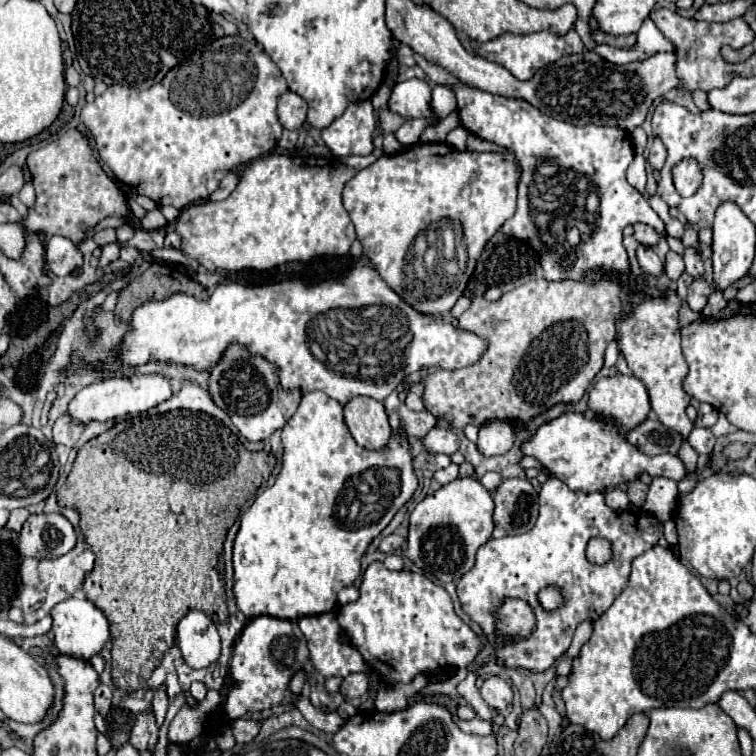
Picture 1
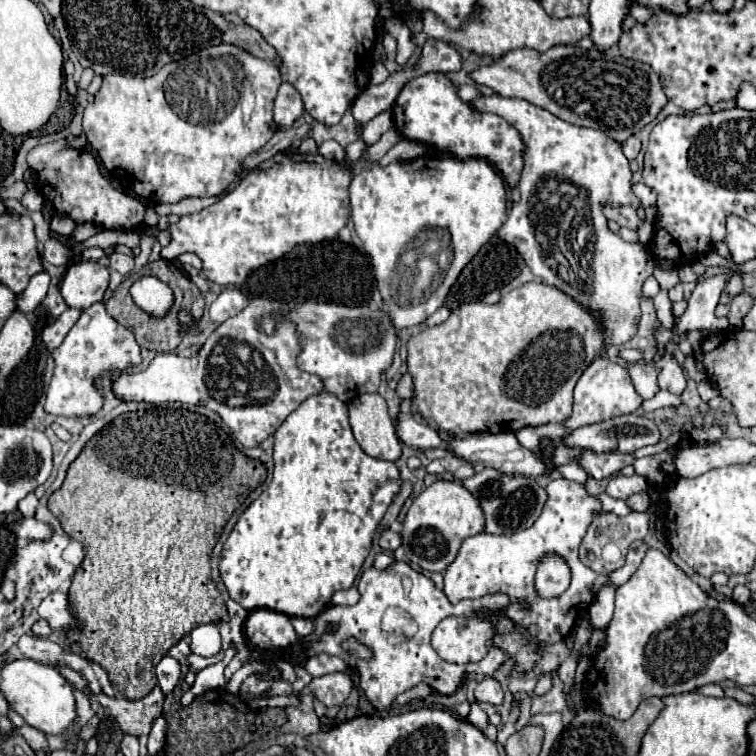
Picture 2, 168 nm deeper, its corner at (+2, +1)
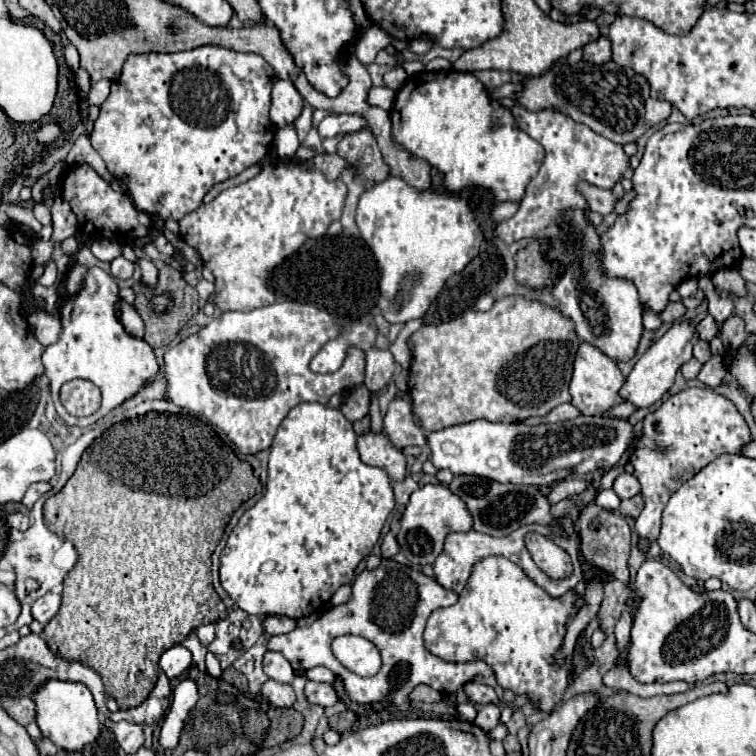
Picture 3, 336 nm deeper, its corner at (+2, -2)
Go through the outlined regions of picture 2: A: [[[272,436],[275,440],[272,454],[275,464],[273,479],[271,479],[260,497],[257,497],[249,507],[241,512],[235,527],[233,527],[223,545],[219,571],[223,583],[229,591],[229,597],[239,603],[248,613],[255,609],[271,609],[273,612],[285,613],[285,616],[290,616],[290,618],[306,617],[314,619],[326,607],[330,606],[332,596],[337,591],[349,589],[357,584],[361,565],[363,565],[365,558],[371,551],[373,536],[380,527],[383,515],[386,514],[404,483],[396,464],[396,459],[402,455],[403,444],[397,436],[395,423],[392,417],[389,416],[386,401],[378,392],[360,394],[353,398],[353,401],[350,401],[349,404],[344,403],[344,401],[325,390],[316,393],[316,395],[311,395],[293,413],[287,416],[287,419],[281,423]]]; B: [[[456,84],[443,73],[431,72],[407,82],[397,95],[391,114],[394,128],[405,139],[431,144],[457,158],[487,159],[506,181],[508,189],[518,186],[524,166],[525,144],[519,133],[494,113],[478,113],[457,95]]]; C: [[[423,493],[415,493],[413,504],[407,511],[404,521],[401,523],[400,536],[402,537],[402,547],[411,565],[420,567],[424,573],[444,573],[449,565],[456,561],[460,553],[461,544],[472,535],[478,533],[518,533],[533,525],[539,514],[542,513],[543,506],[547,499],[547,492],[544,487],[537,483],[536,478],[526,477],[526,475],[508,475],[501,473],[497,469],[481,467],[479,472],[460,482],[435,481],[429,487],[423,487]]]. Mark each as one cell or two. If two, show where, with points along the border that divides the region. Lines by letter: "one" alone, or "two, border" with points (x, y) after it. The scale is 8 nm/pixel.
A: two, border (348, 404), (347, 418), (356, 443), (371, 456), (395, 462)
B: one
C: two, border (462, 482), (482, 508), (485, 520), (484, 531)

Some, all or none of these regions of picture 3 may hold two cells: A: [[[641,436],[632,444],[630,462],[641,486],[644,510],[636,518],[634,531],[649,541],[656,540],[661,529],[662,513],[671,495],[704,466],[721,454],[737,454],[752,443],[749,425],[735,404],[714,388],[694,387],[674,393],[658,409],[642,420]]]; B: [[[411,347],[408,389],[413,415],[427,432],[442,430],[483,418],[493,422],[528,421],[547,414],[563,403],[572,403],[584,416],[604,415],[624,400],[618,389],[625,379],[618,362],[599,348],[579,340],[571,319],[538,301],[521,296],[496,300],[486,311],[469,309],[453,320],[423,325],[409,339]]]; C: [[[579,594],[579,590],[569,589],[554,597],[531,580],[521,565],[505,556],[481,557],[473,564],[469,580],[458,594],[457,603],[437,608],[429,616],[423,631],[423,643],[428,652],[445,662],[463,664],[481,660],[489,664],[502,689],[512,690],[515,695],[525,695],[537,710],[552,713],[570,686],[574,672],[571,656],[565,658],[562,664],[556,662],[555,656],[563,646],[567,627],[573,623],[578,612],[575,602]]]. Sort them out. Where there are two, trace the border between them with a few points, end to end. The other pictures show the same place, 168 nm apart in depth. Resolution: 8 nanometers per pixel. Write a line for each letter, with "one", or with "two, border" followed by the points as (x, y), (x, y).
A: one
B: two, border (580, 341), (573, 356), (572, 373), (568, 384), (572, 402)
C: one

